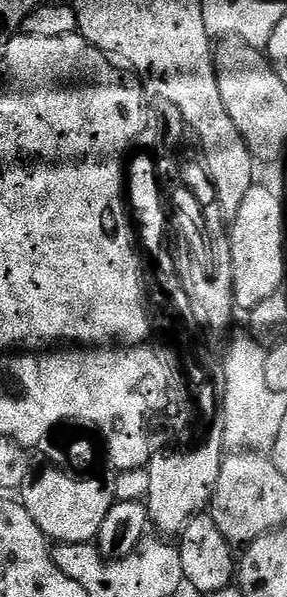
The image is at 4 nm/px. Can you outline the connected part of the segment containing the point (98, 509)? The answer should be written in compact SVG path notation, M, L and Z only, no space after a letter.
M50 467L43 479L38 473L31 474L22 486L20 501L24 509L28 509L32 521L40 525L47 540L59 544L94 543L104 517L108 517L108 509L112 509L116 500L114 491L106 491L106 487L98 487L98 483L90 483L85 477L69 479L64 472Z

